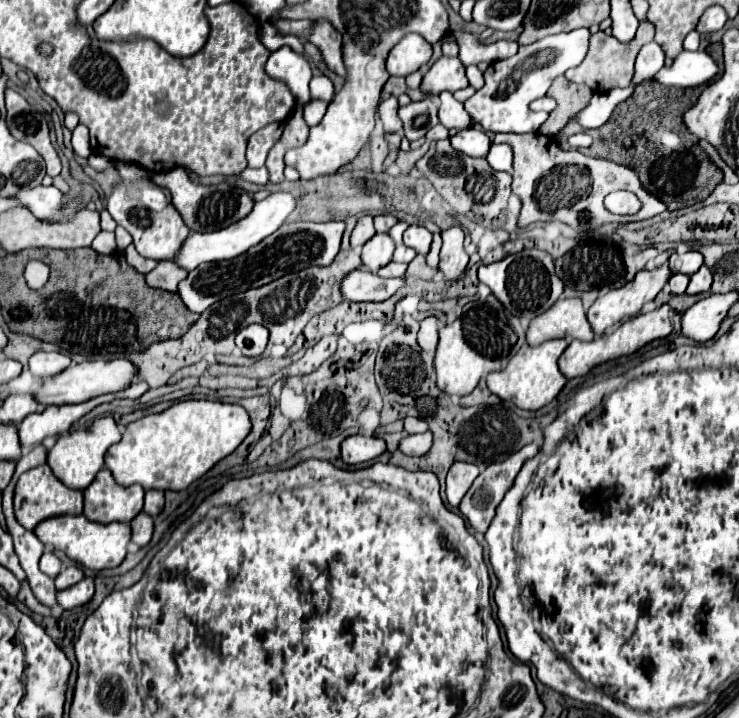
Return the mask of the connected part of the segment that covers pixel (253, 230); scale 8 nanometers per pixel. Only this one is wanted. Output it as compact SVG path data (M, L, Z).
M276 192L276 194L270 194L266 200L262 202L256 202L252 212L238 220L236 224L228 226L228 228L222 228L222 230L216 230L216 232L210 232L210 234L200 234L200 232L194 232L182 246L180 254L176 256L176 264L182 266L184 270L192 270L196 268L198 264L202 262L216 262L216 260L230 260L230 258L236 258L240 254L244 254L248 248L252 248L254 244L262 242L266 236L270 236L272 232L276 232L284 222L286 218L294 212L296 208L296 198L290 194L290 192Z

